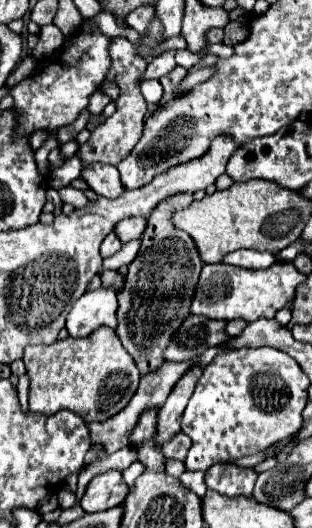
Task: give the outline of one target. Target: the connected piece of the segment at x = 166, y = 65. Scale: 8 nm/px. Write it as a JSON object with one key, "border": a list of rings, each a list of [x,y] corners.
{"border":[[[167,52],[167,54],[163,54],[163,56],[159,56],[159,58],[155,58],[147,68],[145,68],[145,74],[137,80],[137,82],[143,82],[143,80],[149,80],[149,78],[153,78],[153,80],[159,80],[161,76],[165,76],[165,74],[169,74],[171,70],[175,70],[177,68],[177,62],[175,62],[175,58],[171,58],[173,54],[171,52]]]}

